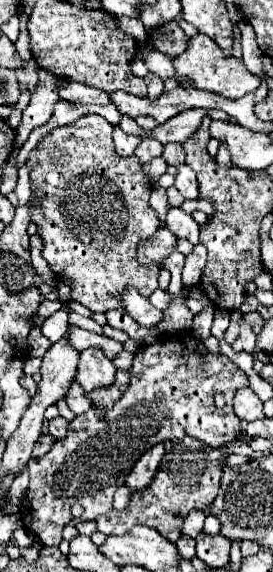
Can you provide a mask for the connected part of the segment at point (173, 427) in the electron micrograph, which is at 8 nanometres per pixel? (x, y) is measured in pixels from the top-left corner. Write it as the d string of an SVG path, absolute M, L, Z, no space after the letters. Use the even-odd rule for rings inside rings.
M179 333L173 337L161 337L157 343L141 347L139 353L135 353L133 365L131 365L131 379L129 389L123 393L123 397L111 407L91 407L87 413L75 417L69 423L69 435L65 439L55 441L53 449L39 457L29 459L29 489L21 503L21 521L25 529L37 537L39 543L57 547L61 543L61 531L65 525L77 521L71 515L71 507L77 503L83 507L81 519L97 519L99 515L107 513L113 507L113 493L117 487L125 483L125 477L133 469L135 461L149 451L157 443L179 443L185 437L199 439L201 443L209 447L221 447L227 441L233 441L239 433L239 417L233 413L231 397L239 387L249 385L249 377L225 355L211 355L201 341L197 341L189 333ZM215 393L223 393L227 399L227 405L217 409L213 405Z

